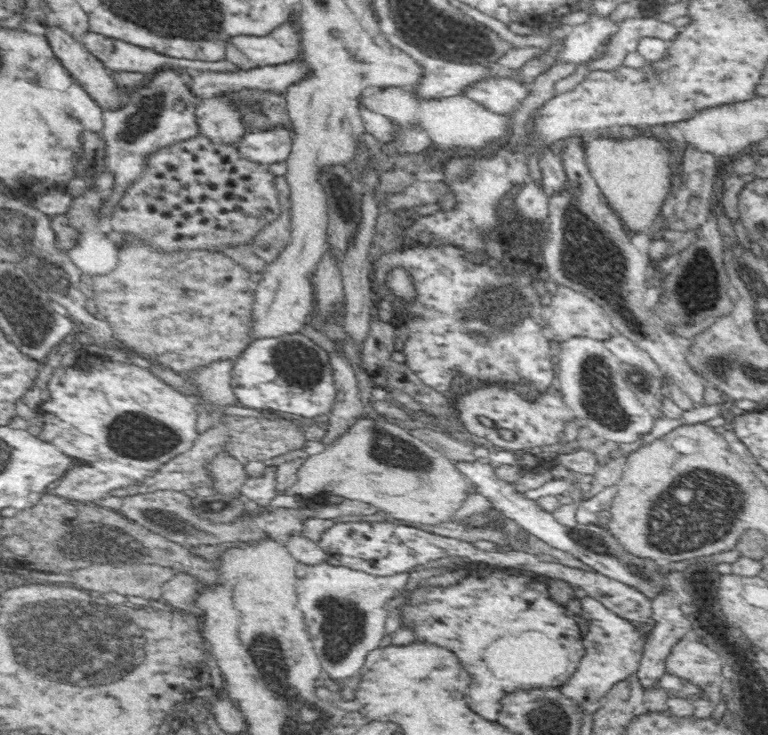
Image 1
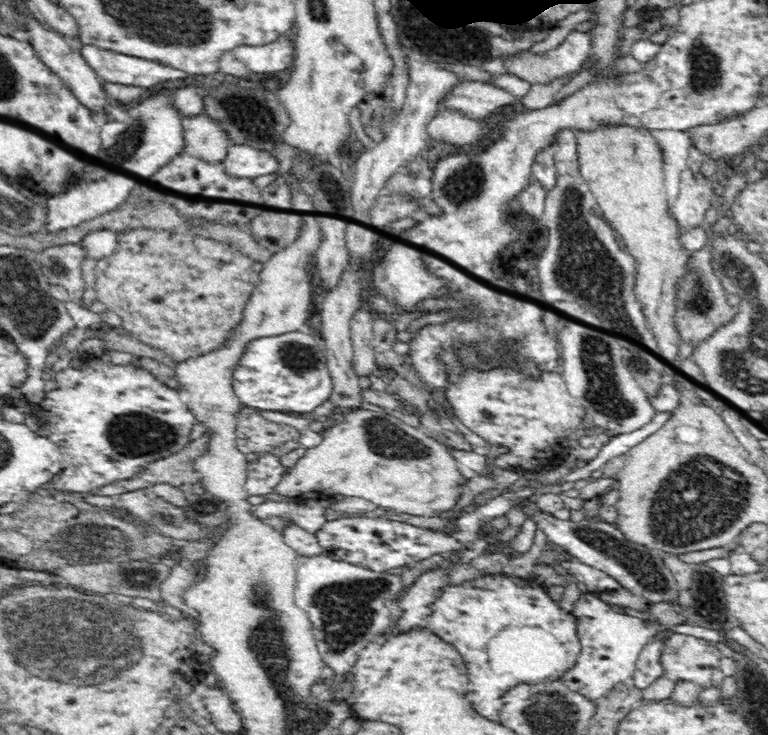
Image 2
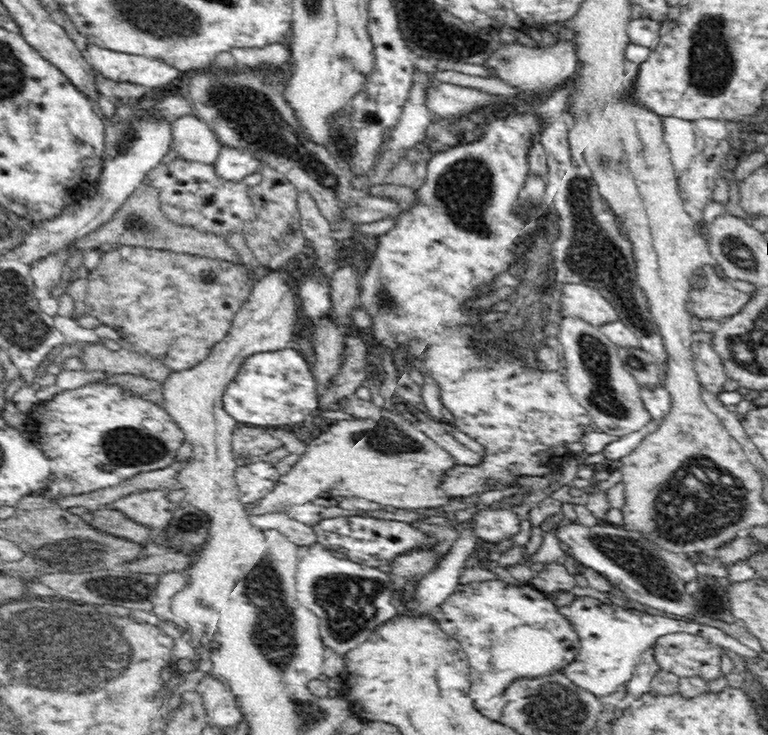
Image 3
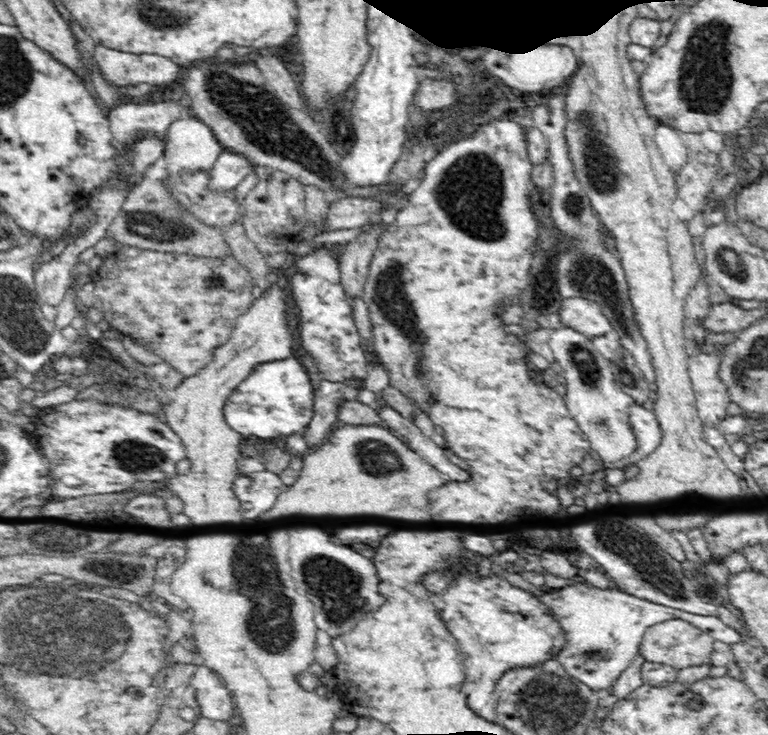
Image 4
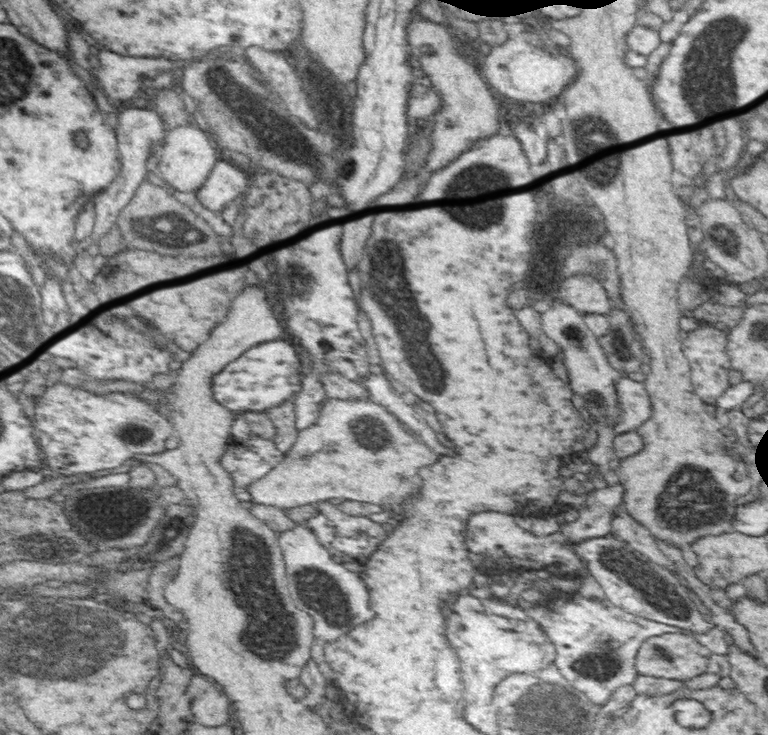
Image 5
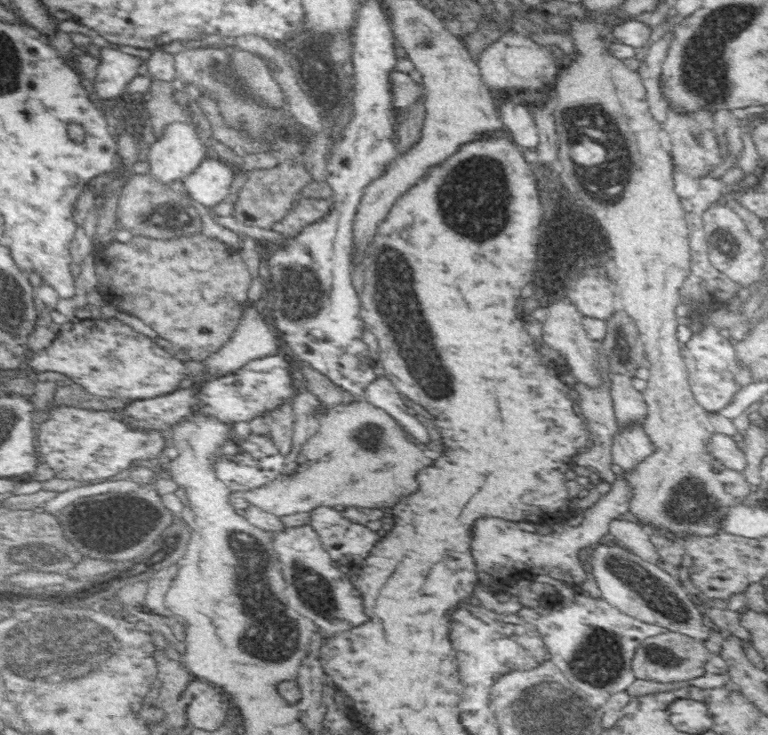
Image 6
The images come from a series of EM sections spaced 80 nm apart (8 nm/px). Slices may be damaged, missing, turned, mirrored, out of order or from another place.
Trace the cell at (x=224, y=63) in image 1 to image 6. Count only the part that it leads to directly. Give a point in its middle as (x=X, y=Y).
(x=118, y=69)

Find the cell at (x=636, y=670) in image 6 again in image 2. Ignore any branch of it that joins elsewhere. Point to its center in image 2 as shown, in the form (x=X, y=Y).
(x=686, y=658)

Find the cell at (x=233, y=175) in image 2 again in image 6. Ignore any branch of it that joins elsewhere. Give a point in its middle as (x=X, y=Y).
(x=209, y=185)

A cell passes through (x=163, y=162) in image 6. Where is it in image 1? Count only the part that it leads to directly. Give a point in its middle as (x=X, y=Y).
(x=218, y=118)

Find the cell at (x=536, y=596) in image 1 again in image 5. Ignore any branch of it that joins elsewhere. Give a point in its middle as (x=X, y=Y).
(x=487, y=654)

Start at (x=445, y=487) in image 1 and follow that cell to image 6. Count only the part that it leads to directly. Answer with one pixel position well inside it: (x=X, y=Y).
(x=358, y=457)

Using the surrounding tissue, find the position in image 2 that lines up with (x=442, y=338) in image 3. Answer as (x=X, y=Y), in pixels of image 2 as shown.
(x=441, y=334)

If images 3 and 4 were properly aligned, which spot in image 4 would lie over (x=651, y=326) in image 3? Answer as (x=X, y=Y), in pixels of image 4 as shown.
(x=646, y=345)

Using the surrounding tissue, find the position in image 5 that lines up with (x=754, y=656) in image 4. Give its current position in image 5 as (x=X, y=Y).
(x=754, y=670)

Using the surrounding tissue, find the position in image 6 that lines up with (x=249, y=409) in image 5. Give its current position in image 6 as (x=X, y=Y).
(x=253, y=419)

